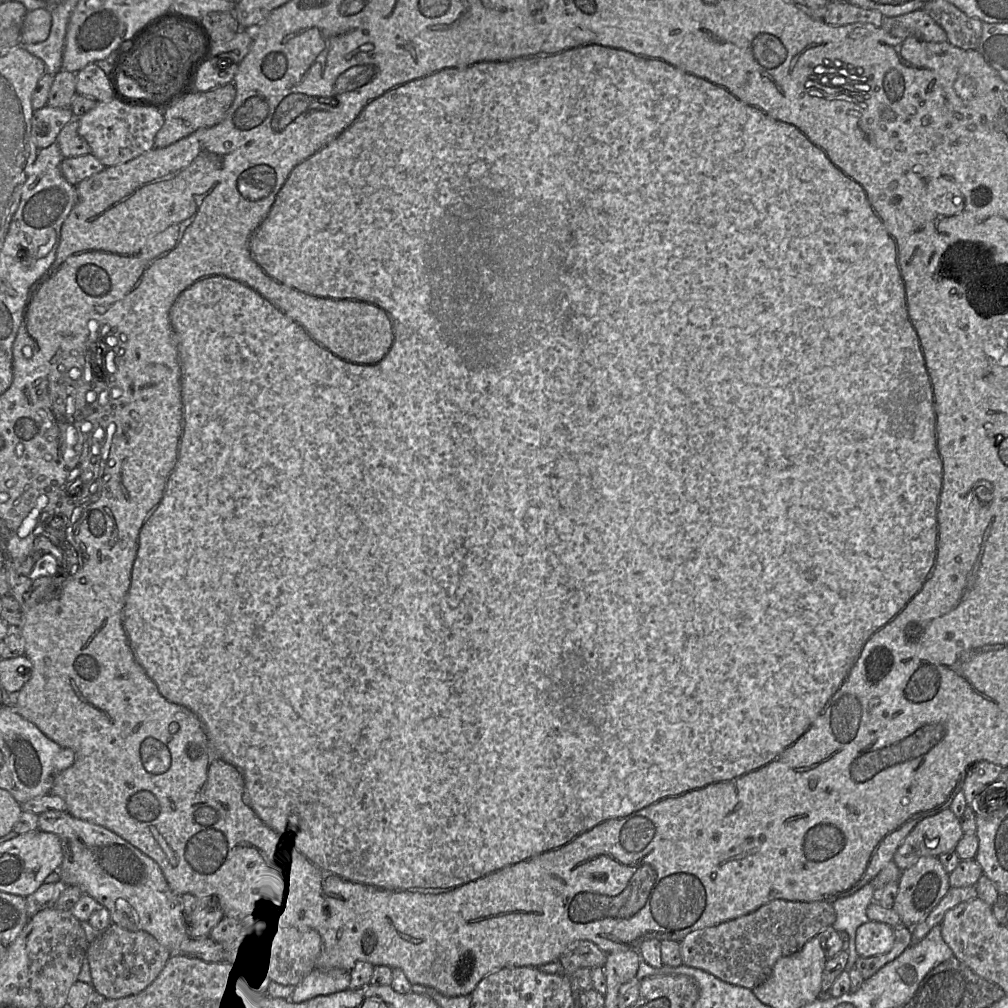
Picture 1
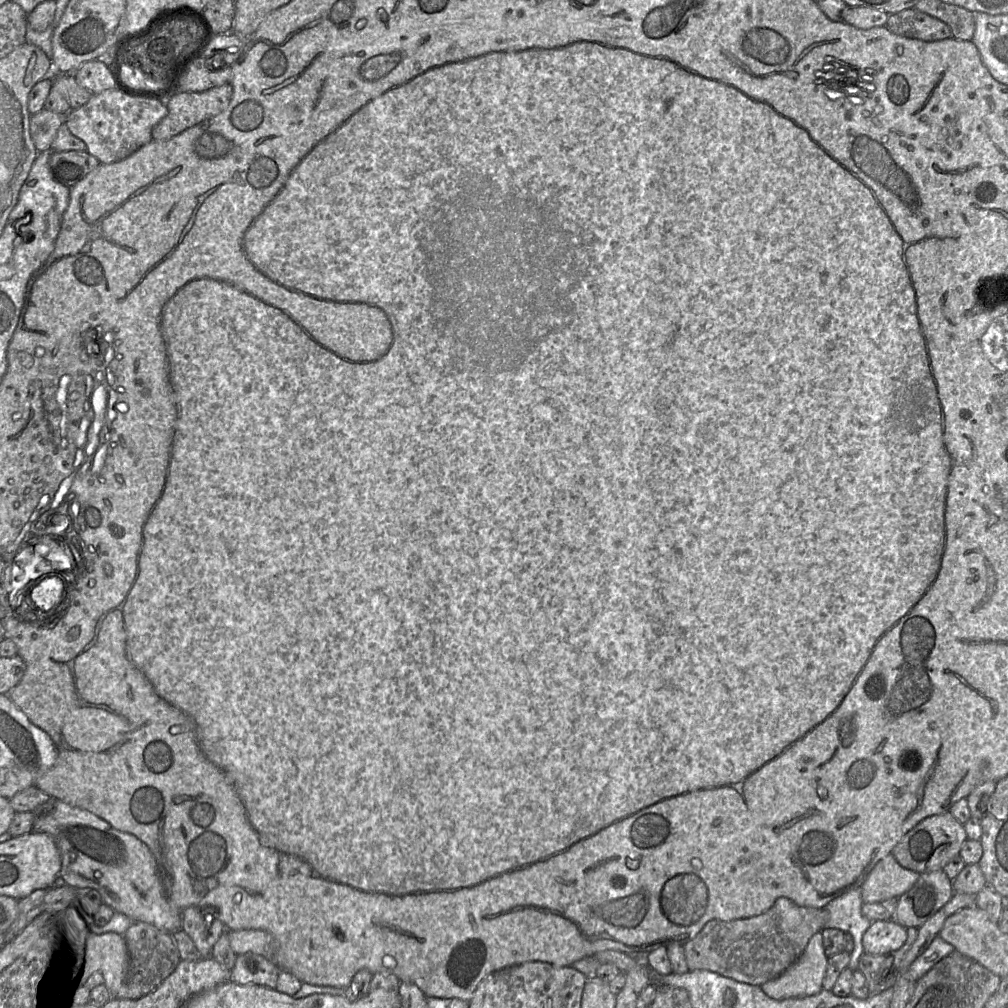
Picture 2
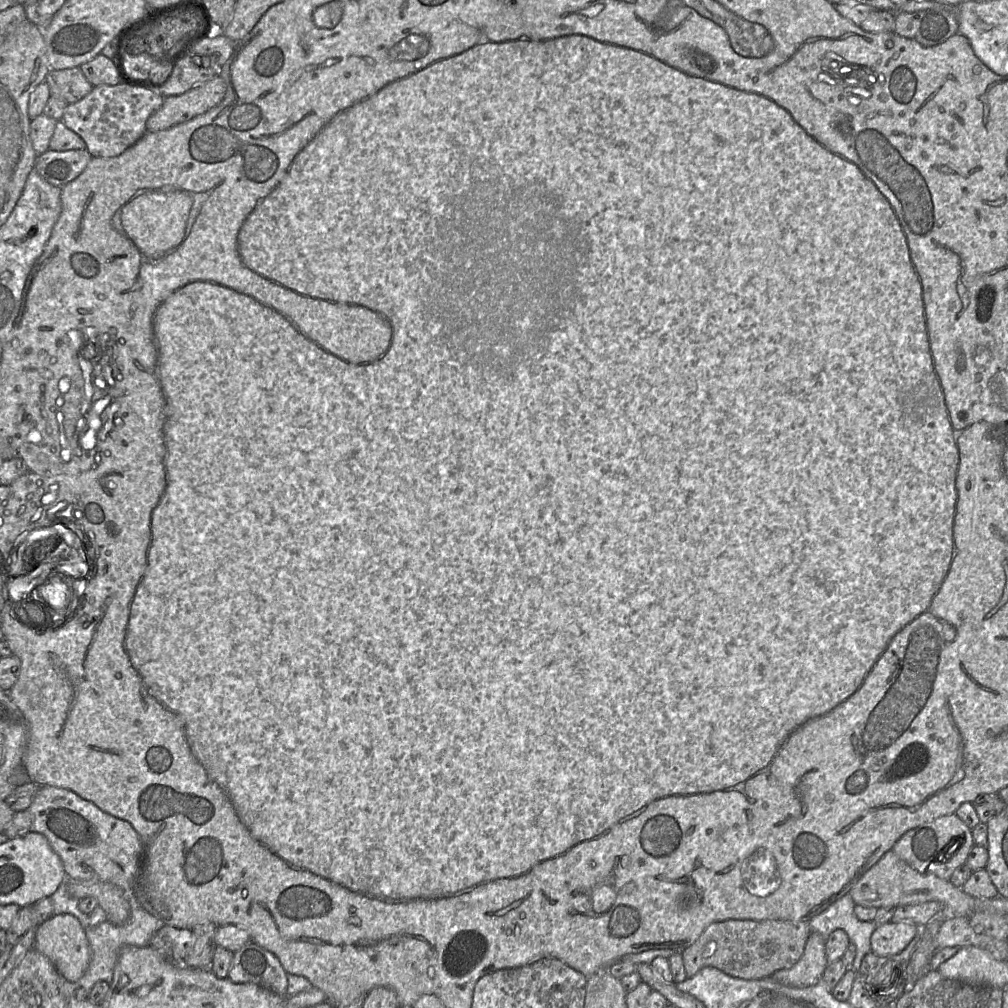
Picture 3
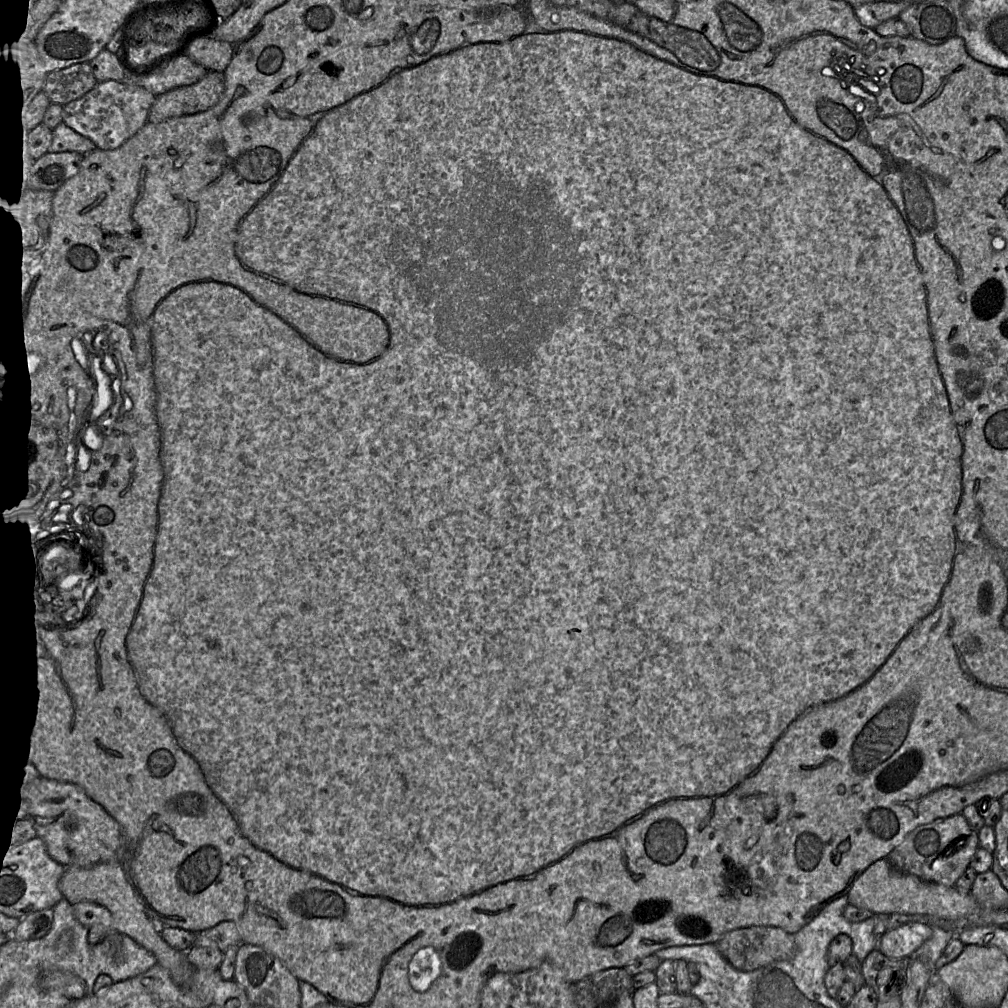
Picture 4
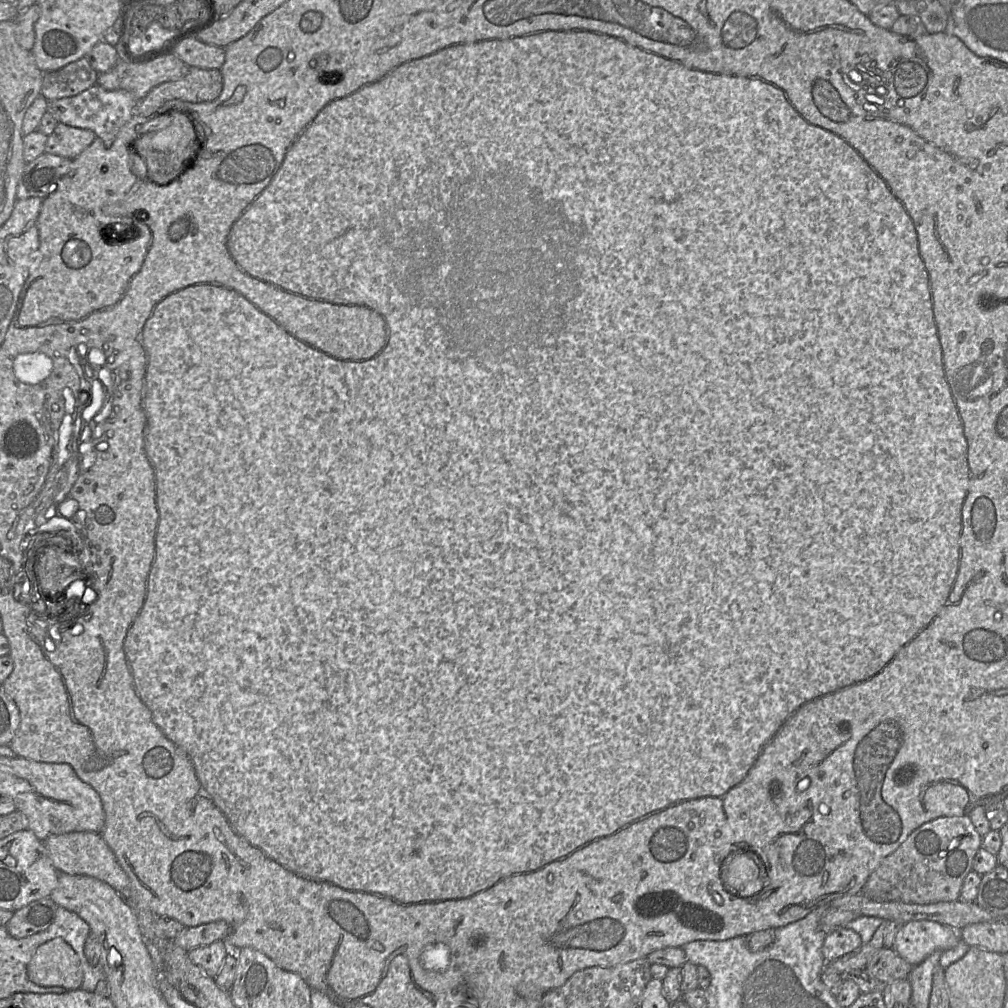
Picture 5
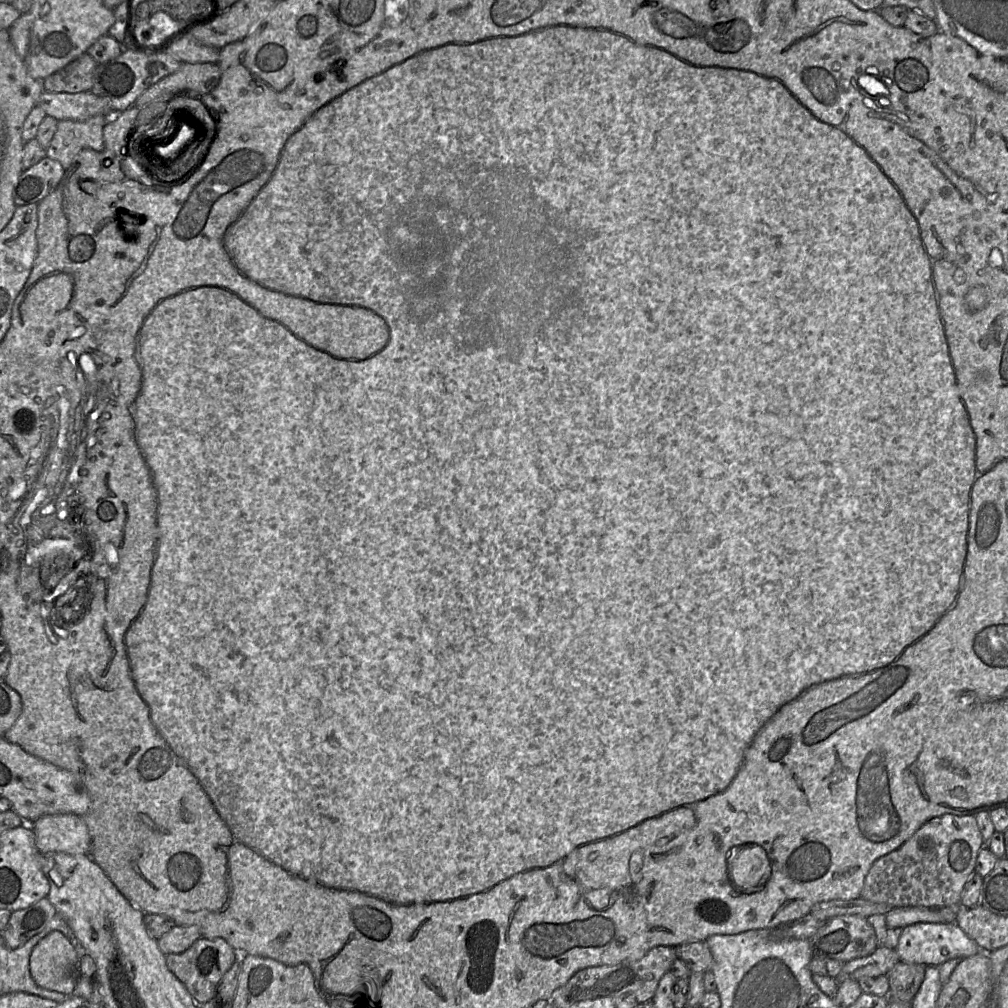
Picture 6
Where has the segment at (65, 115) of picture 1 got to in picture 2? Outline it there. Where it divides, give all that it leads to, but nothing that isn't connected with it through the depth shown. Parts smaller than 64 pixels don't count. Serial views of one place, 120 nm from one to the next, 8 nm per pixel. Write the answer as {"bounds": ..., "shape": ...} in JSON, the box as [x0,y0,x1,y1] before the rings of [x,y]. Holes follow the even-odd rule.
{"bounds":[30,109,65,150],"shape":[[[46,109],[32,114],[30,122],[30,134],[36,150],[53,150],[52,144],[59,127],[65,124],[65,115]]]}

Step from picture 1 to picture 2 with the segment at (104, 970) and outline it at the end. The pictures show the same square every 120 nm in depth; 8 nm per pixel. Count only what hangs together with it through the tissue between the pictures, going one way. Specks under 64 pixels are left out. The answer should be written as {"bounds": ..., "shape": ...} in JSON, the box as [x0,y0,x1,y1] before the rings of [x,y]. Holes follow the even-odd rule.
{"bounds":[115,922,180,999],"shape":[[[134,922],[124,934],[129,955],[129,967],[115,998],[138,999],[153,992],[180,962],[180,955],[172,934],[146,922]]]}

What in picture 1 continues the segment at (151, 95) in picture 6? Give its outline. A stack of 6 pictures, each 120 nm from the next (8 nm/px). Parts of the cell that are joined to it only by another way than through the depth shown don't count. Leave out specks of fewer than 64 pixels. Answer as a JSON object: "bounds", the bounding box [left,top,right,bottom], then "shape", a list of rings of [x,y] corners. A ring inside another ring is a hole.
{"bounds":[154,83,236,148],"shape":[[[233,83],[206,92],[189,91],[179,97],[170,106],[162,109],[164,111],[164,124],[155,136],[154,148],[167,147],[198,129],[212,127],[220,123],[226,117],[235,97],[236,88]]]}

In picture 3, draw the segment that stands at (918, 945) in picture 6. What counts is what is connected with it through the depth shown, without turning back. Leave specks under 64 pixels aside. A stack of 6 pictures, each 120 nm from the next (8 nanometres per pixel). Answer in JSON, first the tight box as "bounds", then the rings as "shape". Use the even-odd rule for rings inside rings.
{"bounds":[870,922,920,957],"shape":[[[889,922],[876,926],[870,939],[871,952],[881,957],[896,955],[918,934],[920,927],[912,922]]]}

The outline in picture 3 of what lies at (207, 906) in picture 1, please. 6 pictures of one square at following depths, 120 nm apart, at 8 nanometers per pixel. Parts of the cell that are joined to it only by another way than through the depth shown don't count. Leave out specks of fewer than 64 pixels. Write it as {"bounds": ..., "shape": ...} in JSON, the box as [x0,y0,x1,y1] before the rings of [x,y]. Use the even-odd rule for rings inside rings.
{"bounds":[183,923,218,969],"shape":[[[208,923],[195,926],[192,932],[195,942],[192,950],[183,960],[183,965],[190,968],[209,969],[214,955],[214,934],[218,926]]]}

